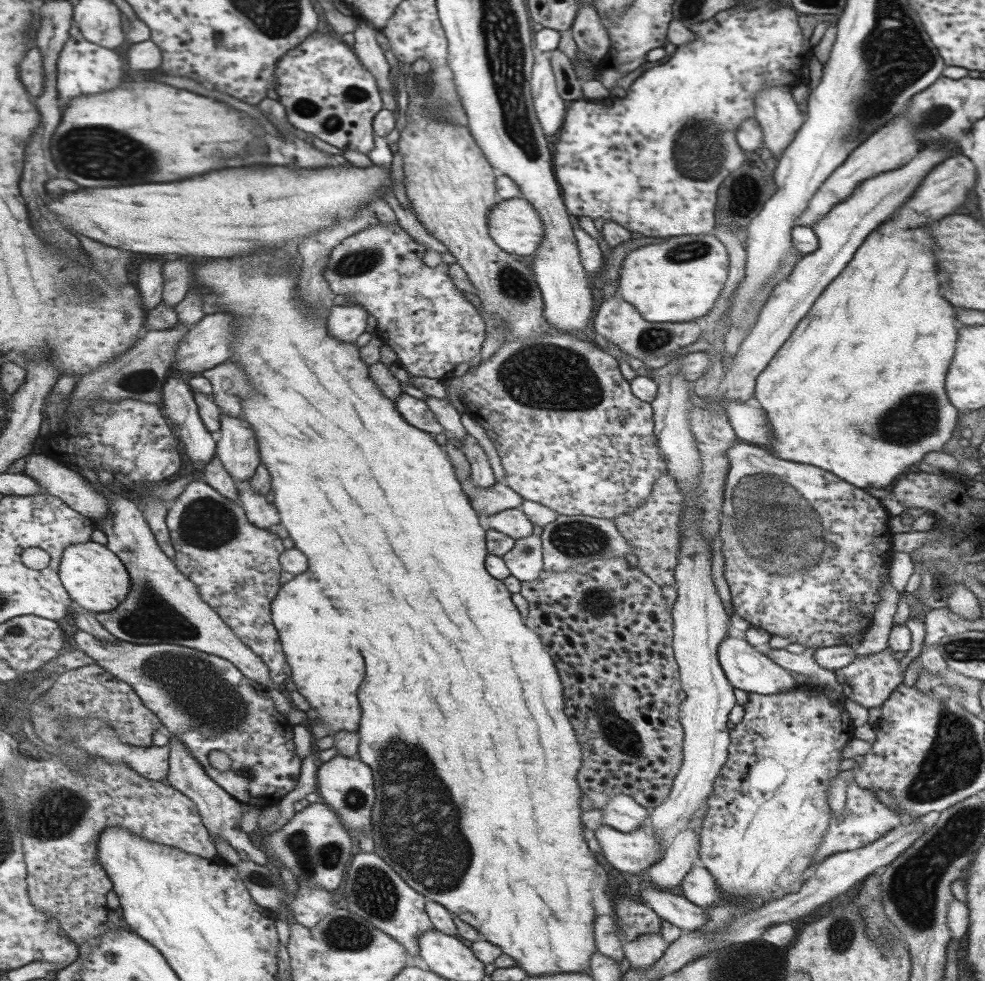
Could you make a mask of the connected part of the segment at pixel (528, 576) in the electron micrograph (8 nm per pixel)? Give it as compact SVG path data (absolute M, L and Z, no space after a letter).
M531 534L516 541L516 546L502 556L511 572L511 578L517 582L536 580L543 570L543 546L541 536Z

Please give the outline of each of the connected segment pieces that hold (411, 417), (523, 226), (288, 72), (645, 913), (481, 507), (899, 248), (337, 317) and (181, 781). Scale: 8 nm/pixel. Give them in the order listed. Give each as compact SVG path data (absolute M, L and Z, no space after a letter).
M405 393L394 401L397 408L401 411L401 415L411 425L415 425L419 429L424 429L426 432L431 432L434 435L443 432L444 428L437 419L436 414L424 400Z
M524 198L501 200L489 216L489 233L509 254L536 256L545 239L545 225Z
M316 32L290 52L278 68L278 92L290 110L290 122L312 132L310 137L318 136L343 151L368 154L375 147L373 120L383 109L377 80L340 36Z
M612 896L612 899L618 918L615 919L615 925L623 943L636 940L641 934L660 932L663 918L660 918L648 904L618 896Z
M470 474L462 476L461 483L465 485L465 492L472 497L474 508L478 514L486 517L498 514L503 510L519 508L524 498L512 490L505 482L495 483L488 488L476 487Z
M888 220L862 244L862 248L857 250L853 256L852 262L842 272L841 275L834 279L828 287L825 288L824 294L813 304L812 310L808 316L810 320L802 320L797 324L798 332L790 336L790 344L785 344L777 352L778 360L774 358L769 366L758 375L757 386L754 397L757 398L761 407L765 409L771 424L771 432L774 439L769 443L770 448L774 450L777 457L802 464L814 464L815 467L825 468L827 471L834 472L835 476L841 480L848 481L849 484L858 485L858 488L882 488L882 486L892 486L892 482L912 464L918 465L918 462L925 458L924 454L942 450L942 446L952 438L952 430L956 426L956 418L959 412L956 412L953 403L949 400L945 382L948 366L954 356L954 346L958 338L958 330L964 326L962 322L956 320L956 310L954 306L940 296L938 292L938 272L936 272L936 258L934 258L934 242L930 240L930 230L934 224L928 226L918 226L918 228L904 228Z
M350 304L332 306L330 333L342 342L356 343L358 336L366 332L367 310L361 305Z
M172 737L172 752L171 752L171 773L169 782L174 785L174 788L185 792L192 800L196 801L198 809L205 823L208 825L215 840L223 840L228 842L234 849L244 850L254 862L266 866L271 858L268 852L260 850L254 842L252 842L253 834L244 832L240 829L240 822L244 818L243 801L237 799L233 794L230 794L225 787L220 786L216 780L208 774L206 767L199 761L193 752L188 748L186 743L180 741L178 737Z

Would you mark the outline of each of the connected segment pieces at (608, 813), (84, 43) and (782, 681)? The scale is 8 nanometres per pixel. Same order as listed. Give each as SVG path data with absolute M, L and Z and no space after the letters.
M616 793L602 810L602 824L622 832L637 831L647 822L650 813L633 797Z
M72 37L64 47L59 60L60 76L60 100L62 100L62 110L66 110L74 98L82 94L102 94L108 90L114 90L122 86L126 68L124 68L124 58L111 48L102 48L99 44L90 42L85 37L76 39Z
M727 636L721 643L721 664L726 672L726 677L734 684L735 688L744 690L748 694L778 694L792 692L800 685L785 668L778 666L764 653L758 651L756 646L750 644L745 637L734 638Z

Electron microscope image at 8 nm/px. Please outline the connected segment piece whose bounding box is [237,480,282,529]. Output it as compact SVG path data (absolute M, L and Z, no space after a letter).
M237 481L241 502L245 505L250 520L260 528L272 529L282 522L278 506L270 506L272 502L265 494L259 493L250 481Z

